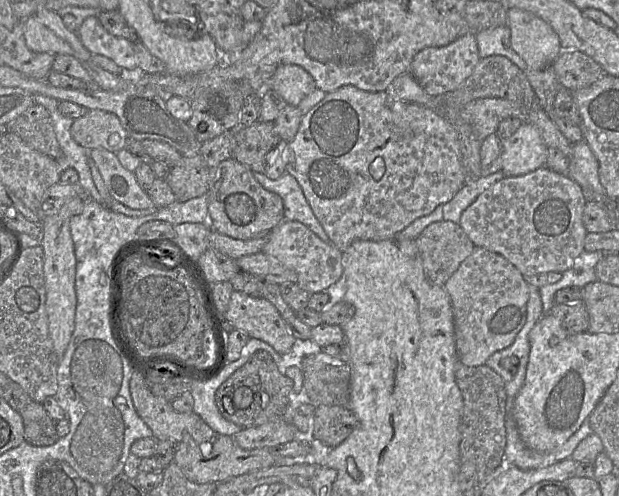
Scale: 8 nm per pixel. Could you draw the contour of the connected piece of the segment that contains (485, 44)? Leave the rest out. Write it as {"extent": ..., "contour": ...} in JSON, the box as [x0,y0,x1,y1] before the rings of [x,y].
{"extent":[474,25,527,72],"contour":[[[508,25],[487,28],[474,32],[476,33],[480,58],[504,56],[523,72],[527,70],[527,64],[511,46],[510,29]]]}

